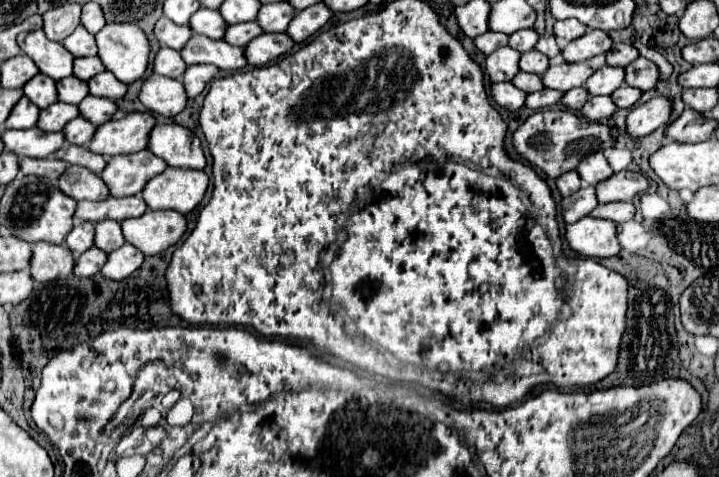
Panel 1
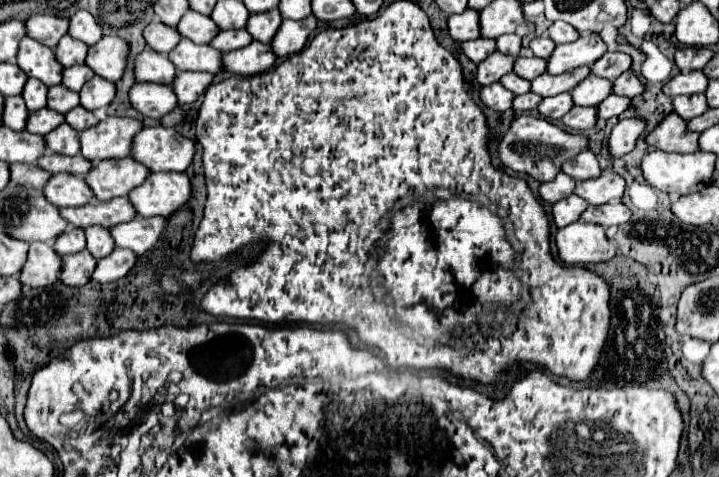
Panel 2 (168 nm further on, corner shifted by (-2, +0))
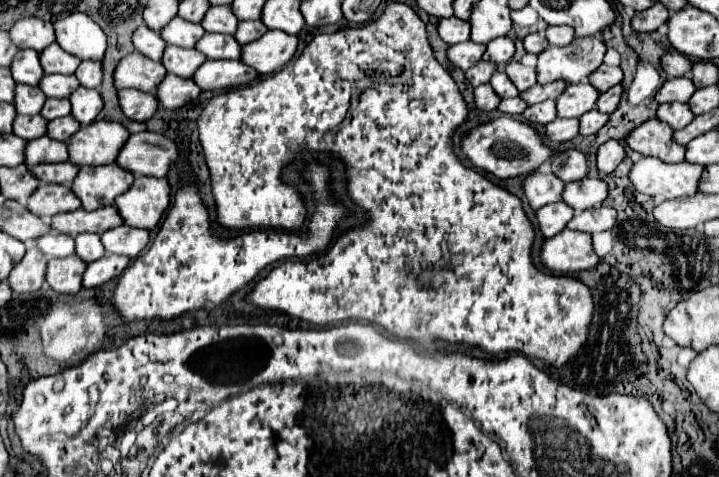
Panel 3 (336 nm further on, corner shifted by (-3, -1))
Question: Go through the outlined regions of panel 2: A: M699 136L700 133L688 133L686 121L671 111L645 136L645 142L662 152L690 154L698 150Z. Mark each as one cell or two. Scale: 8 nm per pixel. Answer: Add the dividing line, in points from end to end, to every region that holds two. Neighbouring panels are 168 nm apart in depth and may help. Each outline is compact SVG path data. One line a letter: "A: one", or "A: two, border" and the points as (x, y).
A: one

